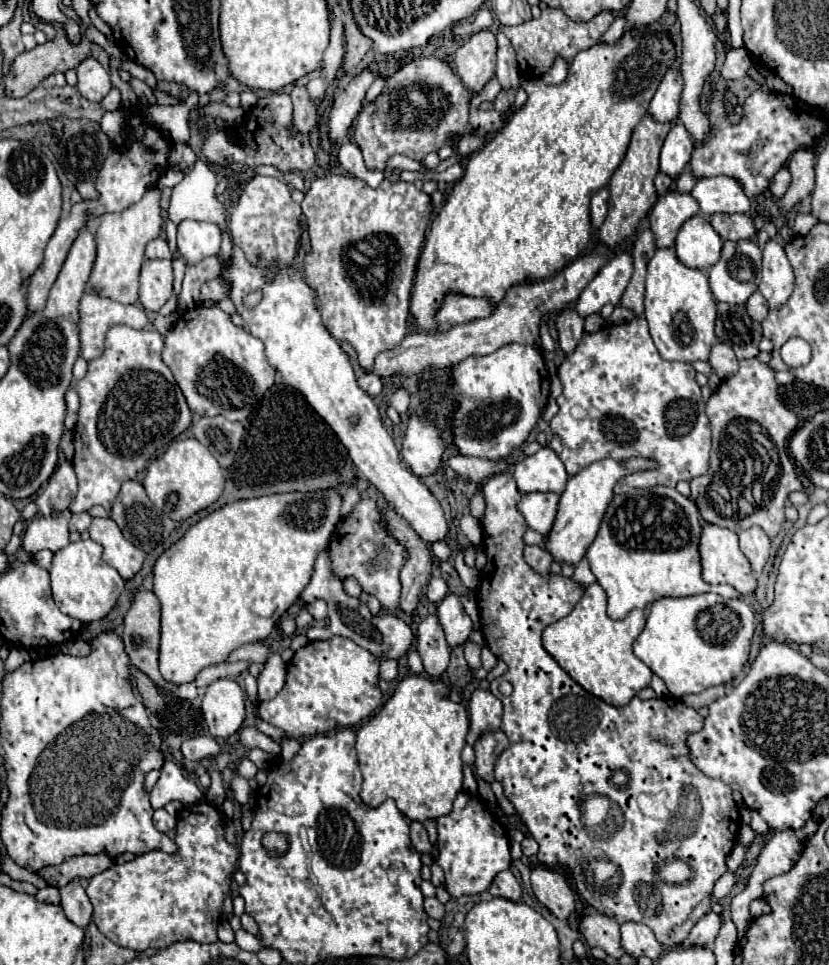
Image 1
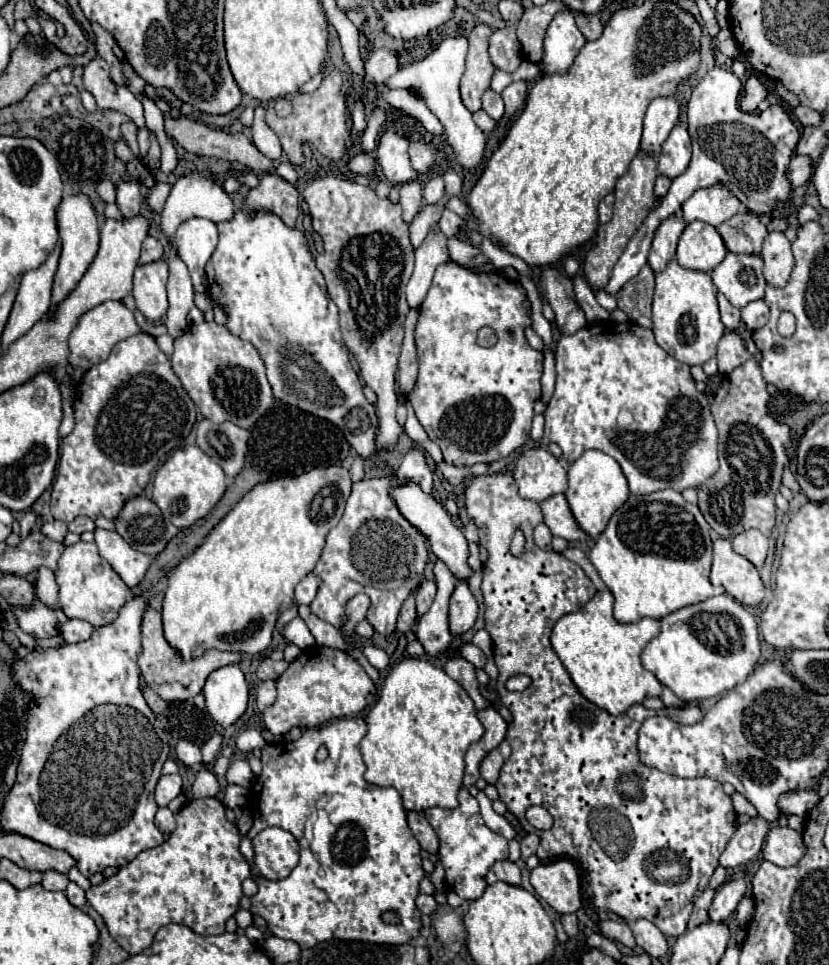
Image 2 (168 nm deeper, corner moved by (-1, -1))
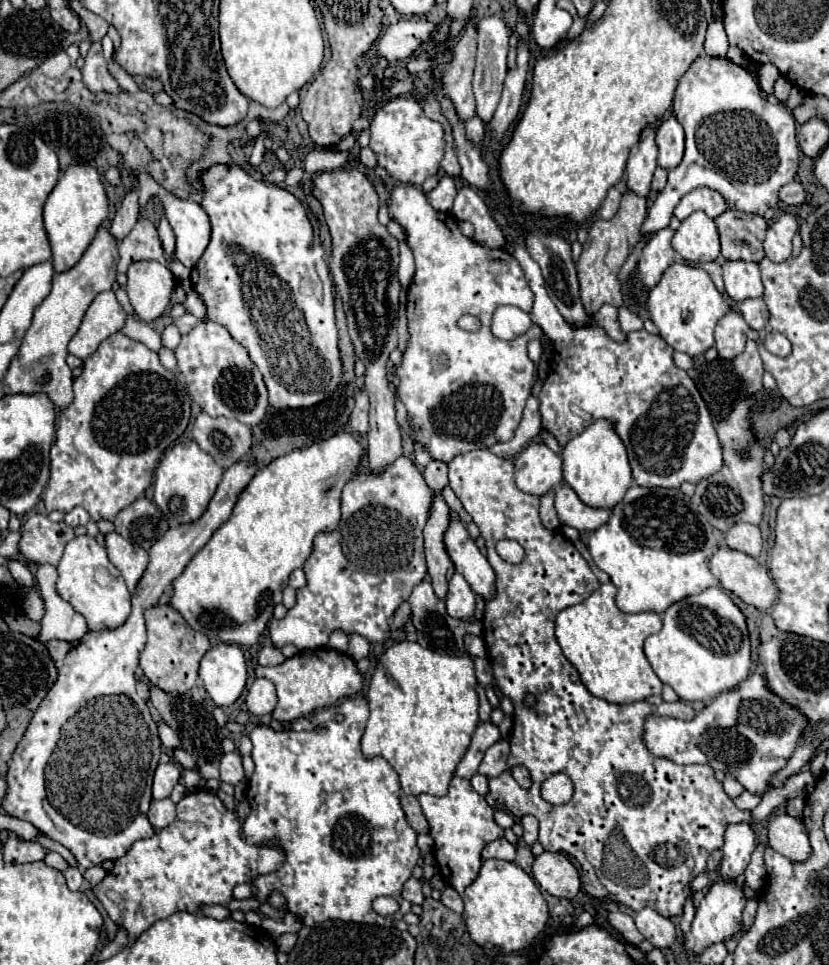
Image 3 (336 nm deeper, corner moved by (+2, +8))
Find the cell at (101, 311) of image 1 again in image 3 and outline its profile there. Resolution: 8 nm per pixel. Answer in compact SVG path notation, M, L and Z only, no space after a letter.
M113 292L97 294L85 312L77 334L69 342L69 352L81 360L89 358L105 338L123 328L125 318L127 314Z

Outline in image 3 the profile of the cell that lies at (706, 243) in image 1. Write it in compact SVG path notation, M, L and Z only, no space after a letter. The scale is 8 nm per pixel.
M703 212L691 214L677 228L673 248L679 256L695 264L715 260L719 256L719 234L715 222Z

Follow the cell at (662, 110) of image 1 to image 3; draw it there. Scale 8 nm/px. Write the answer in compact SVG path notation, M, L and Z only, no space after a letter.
M657 124L643 130L639 142L631 148L625 172L625 186L629 192L649 198L651 178L657 168L657 144L655 144Z

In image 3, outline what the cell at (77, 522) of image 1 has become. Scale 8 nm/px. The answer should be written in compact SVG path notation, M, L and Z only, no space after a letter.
M77 506L77 508L73 508L71 512L65 514L65 524L69 524L71 528L75 528L75 526L85 526L89 520L91 520L91 518L89 518L89 512L87 512L85 508L81 508L81 506Z

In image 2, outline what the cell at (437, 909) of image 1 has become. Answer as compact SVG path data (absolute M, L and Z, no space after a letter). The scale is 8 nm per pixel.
M420 893L420 895L416 897L416 907L418 907L422 913L430 915L430 913L436 911L436 901L434 901L432 895L422 895L422 893Z

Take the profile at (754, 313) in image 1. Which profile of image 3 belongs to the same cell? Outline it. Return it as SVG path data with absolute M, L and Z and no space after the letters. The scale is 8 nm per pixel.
M749 298L739 304L739 310L741 310L745 322L753 330L763 330L767 326L769 310L767 310L767 304L763 302L763 298Z

